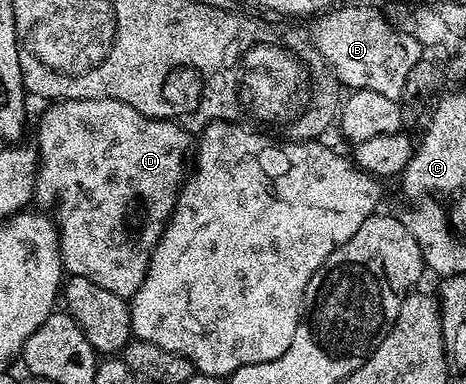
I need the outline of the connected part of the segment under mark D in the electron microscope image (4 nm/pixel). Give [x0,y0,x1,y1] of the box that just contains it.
[35,99,190,299]

